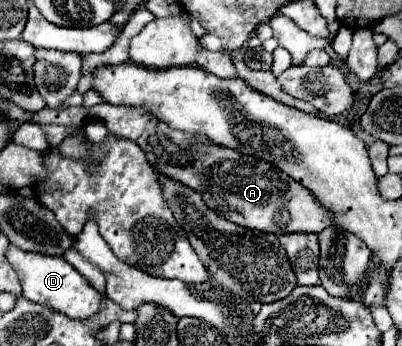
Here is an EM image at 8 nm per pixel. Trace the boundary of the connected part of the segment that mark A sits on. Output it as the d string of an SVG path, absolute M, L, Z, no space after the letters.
M100 103L90 109L70 107L64 111L54 111L46 107L34 113L32 121L40 125L58 123L68 127L72 125L80 127L80 121L86 121L90 117L100 117L110 133L136 141L144 149L152 169L156 169L166 177L172 177L174 181L188 185L190 189L200 191L206 205L212 211L220 213L222 217L226 217L236 225L274 235L296 233L296 231L320 233L322 229L332 225L332 217L318 201L314 201L312 193L308 193L308 189L292 181L292 177L288 177L274 165L244 155L236 149L226 149L222 145L216 145L204 133L176 131L168 127L164 121L156 119L152 113L146 113L144 109L124 107L124 105L114 107L110 103Z

